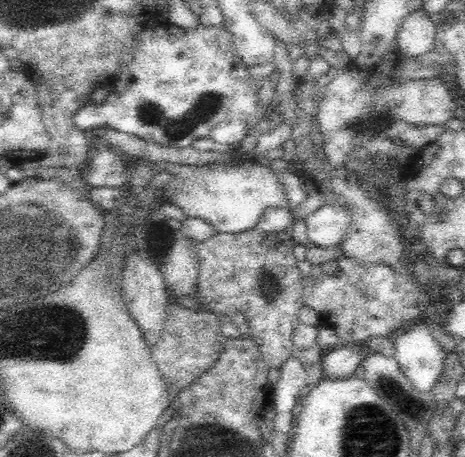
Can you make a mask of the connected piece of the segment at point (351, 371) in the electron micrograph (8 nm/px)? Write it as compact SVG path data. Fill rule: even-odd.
M338 344L323 353L322 369L328 379L343 379L355 374L362 364L364 350L358 345Z

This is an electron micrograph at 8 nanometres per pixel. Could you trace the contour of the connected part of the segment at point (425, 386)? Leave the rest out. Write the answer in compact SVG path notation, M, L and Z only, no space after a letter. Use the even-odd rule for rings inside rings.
M436 320L432 324L424 322L424 324L415 326L404 334L399 332L400 335L393 342L394 356L398 361L398 368L410 380L414 389L420 392L431 391L435 387L440 373L444 370L447 354L446 350L436 340L438 331L441 331L441 326Z

